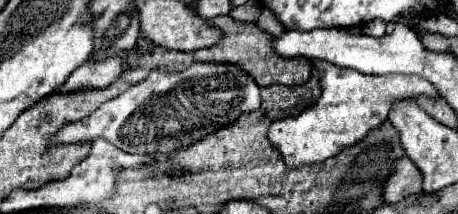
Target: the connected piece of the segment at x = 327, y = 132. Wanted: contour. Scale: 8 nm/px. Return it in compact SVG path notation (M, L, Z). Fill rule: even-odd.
M312 61L320 69L322 95L320 99L306 107L298 117L288 117L284 121L272 123L268 131L270 143L282 153L290 169L300 163L320 163L336 155L342 147L354 145L370 129L378 127L388 117L392 101L402 97L430 95L436 97L438 91L420 77L398 77L398 75L362 75L354 69L328 67L326 61Z

